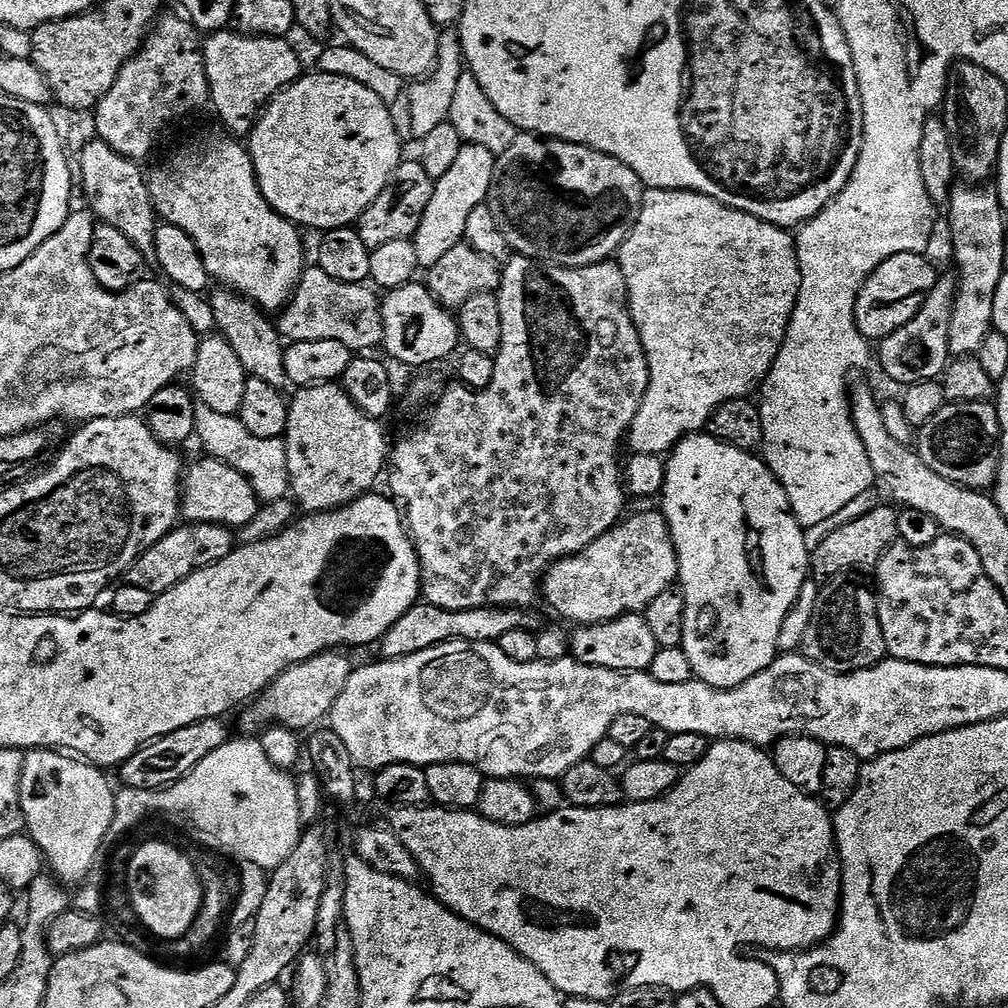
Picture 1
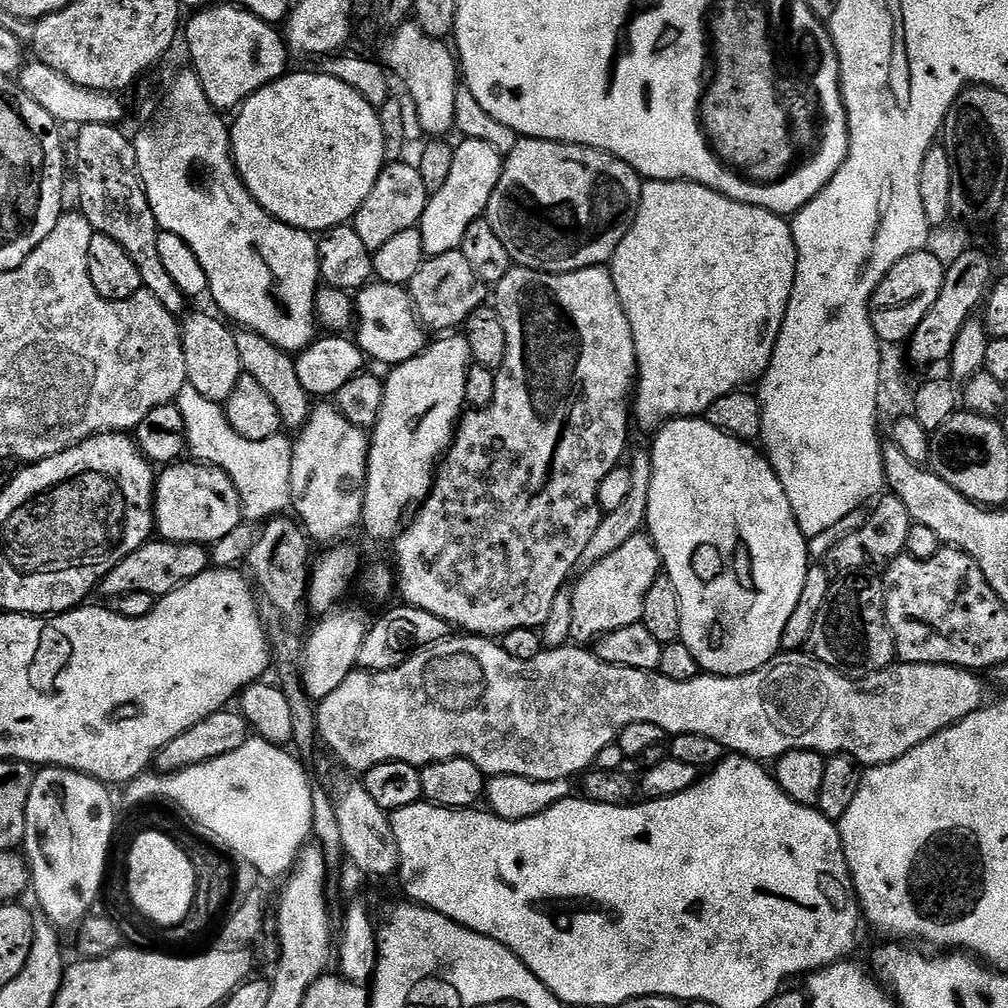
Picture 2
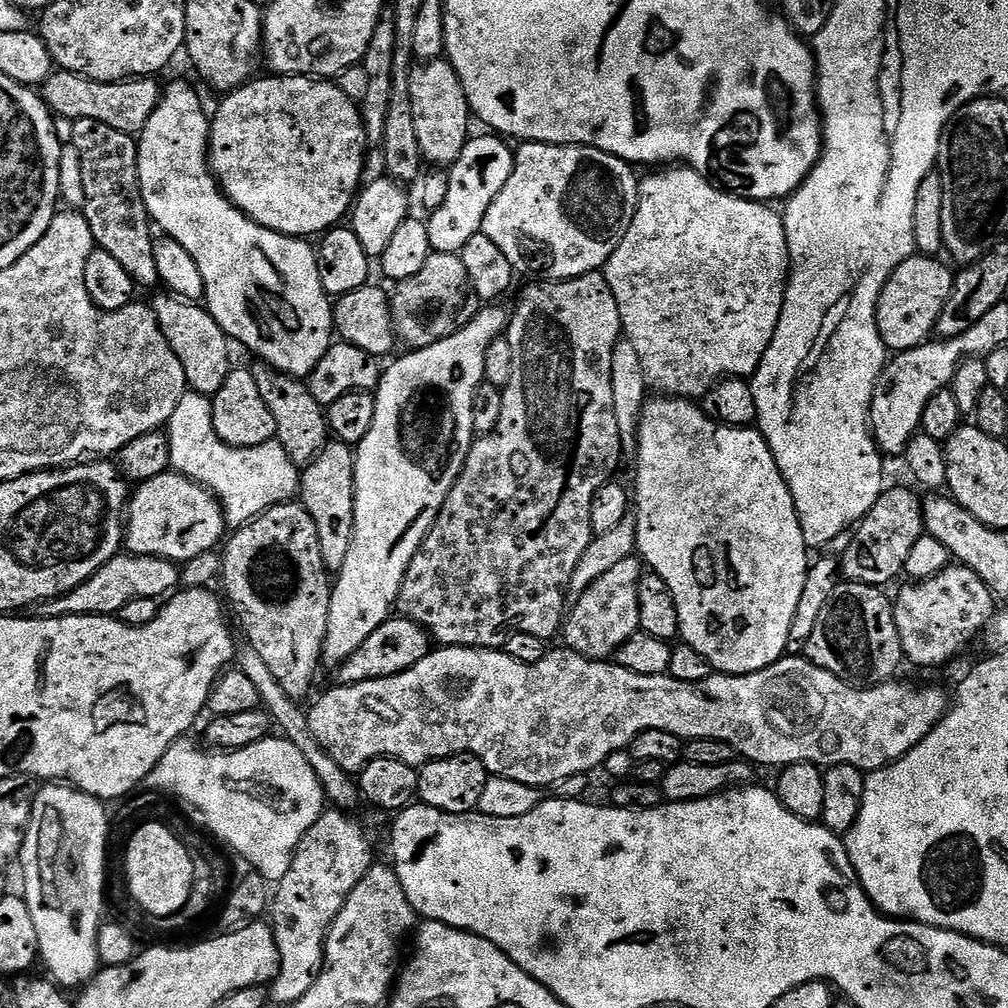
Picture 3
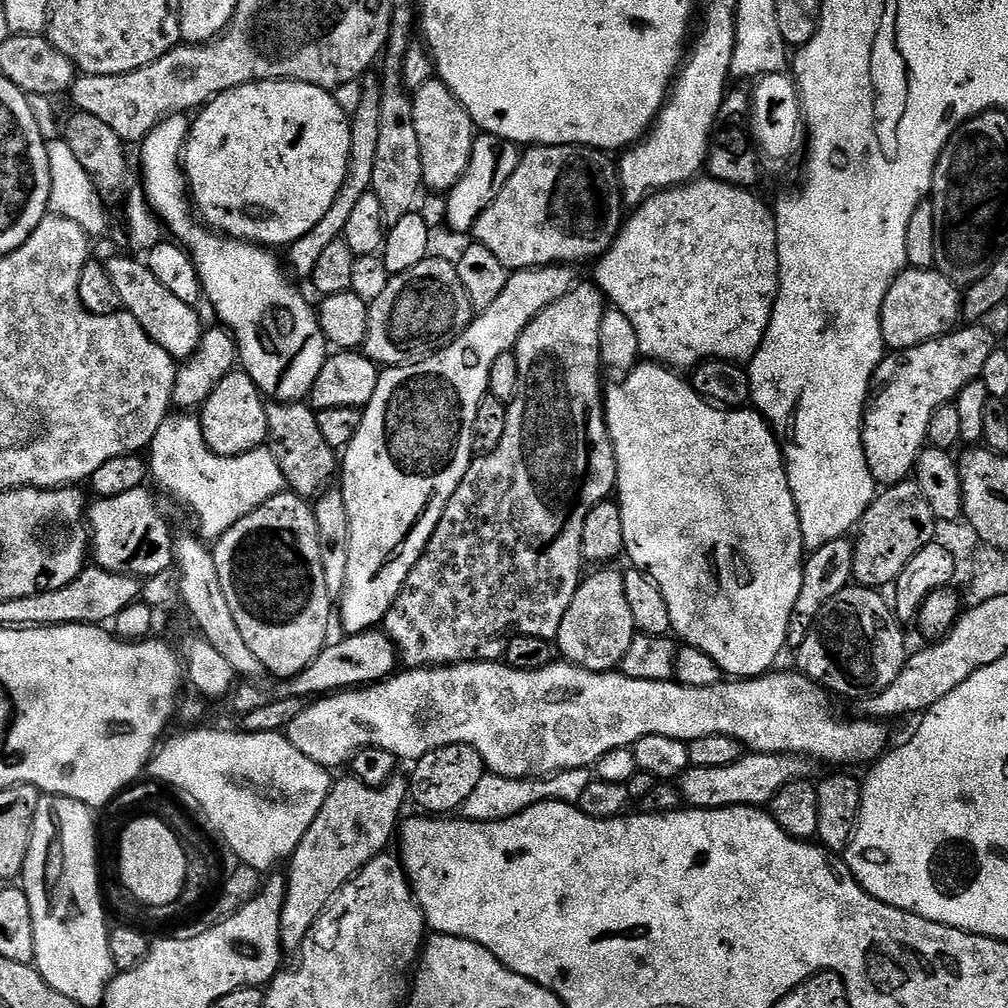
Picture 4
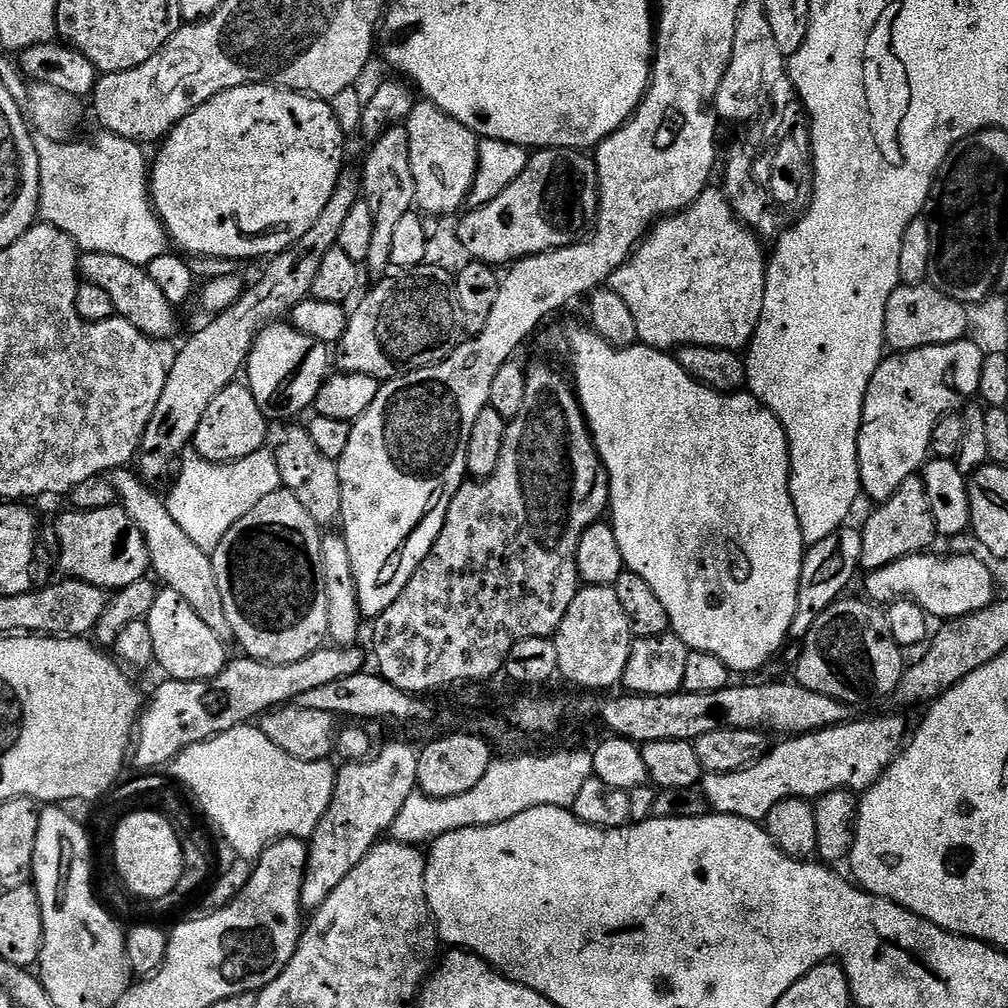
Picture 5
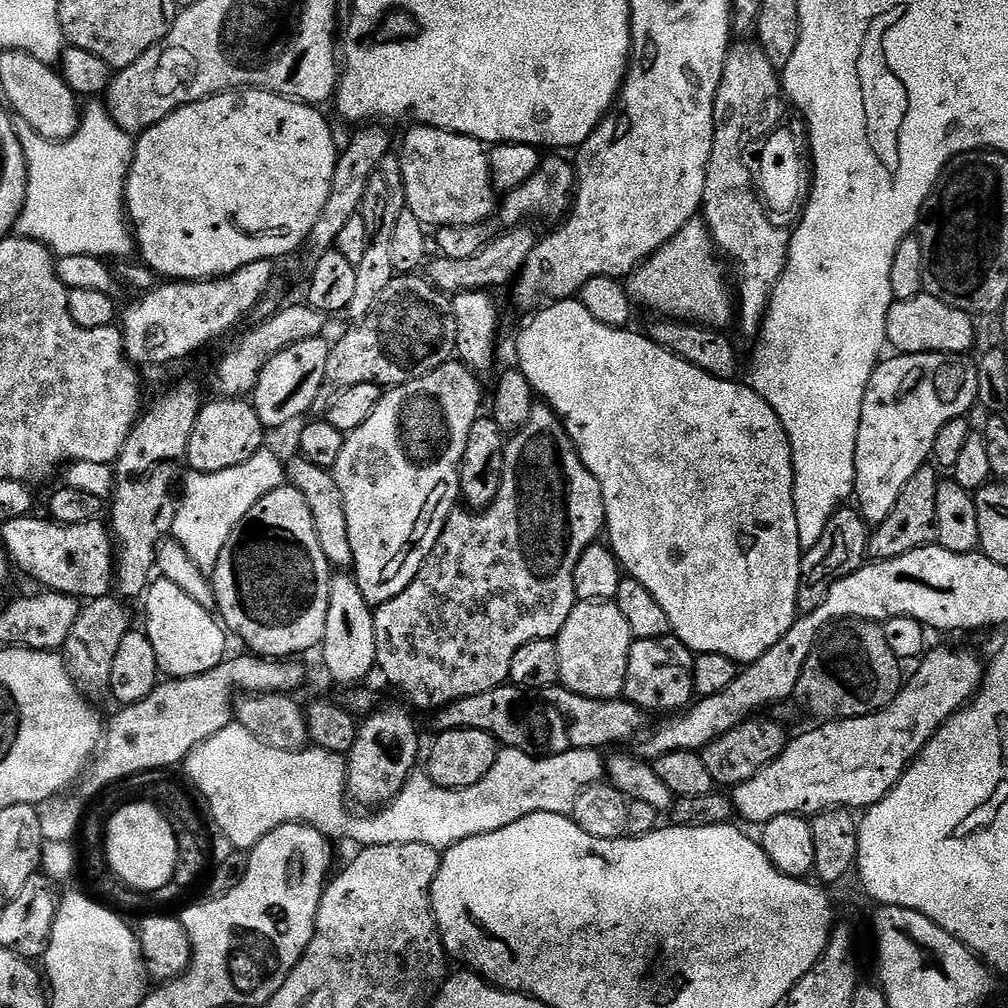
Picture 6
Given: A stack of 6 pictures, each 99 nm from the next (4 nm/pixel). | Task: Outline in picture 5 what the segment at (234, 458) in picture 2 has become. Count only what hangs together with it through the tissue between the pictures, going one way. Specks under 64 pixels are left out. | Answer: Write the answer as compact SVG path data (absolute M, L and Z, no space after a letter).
M272 450L255 452L250 454L250 458L242 458L232 464L215 464L203 460L201 456L188 454L183 457L179 468L176 485L166 492L170 518L182 526L194 546L209 554L215 551L227 531L240 518L249 514L262 498L282 488L276 453Z

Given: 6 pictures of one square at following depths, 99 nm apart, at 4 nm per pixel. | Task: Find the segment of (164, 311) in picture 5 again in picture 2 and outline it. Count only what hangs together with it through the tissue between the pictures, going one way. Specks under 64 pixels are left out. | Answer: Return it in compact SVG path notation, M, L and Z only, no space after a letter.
M196 312L193 316L185 315L180 337L188 383L194 386L194 390L198 390L198 394L202 394L202 398L224 404L230 394L234 394L234 386L238 386L242 369L238 358L236 332L219 315L216 316L207 316L204 312Z

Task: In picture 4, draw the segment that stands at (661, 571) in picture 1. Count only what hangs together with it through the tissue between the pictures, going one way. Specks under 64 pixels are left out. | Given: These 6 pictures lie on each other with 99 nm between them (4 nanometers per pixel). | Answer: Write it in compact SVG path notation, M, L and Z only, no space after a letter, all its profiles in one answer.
M604 566L593 571L596 572L593 576L585 575L581 579L554 641L559 655L567 663L591 672L619 669L622 658L626 658L626 650L630 650L630 642L638 635L634 614L630 614L630 605L626 602L624 572L614 569Z

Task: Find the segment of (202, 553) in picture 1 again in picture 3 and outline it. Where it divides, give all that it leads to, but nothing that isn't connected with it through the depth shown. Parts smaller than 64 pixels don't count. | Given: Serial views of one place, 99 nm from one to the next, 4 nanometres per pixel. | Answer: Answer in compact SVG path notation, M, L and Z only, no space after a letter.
M118 554L102 566L89 580L74 586L66 595L56 600L45 600L39 605L41 617L46 616L116 616L134 598L160 600L180 588L180 568L172 560L162 557Z

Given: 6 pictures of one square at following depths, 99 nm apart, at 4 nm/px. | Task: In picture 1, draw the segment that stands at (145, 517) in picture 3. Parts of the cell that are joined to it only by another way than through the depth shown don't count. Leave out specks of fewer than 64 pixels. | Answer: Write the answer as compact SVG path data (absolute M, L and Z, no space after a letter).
M209 456L185 471L182 480L181 513L189 523L224 524L241 528L250 523L261 506L256 491L240 471Z

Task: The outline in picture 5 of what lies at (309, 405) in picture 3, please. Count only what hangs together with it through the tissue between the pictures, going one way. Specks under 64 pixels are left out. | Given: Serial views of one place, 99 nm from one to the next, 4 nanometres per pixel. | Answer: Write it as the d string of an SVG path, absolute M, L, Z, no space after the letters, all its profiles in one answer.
M304 426L286 429L280 445L275 445L274 451L281 485L302 502L303 509L314 518L314 522L320 526L335 525L342 510L342 486L338 482L337 461L326 458L326 454L322 454L318 446L314 446L314 441Z

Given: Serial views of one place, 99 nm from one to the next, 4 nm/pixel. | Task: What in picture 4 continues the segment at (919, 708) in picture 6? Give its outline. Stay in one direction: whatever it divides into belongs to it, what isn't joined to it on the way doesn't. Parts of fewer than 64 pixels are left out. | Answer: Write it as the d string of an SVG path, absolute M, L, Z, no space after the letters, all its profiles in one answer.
M749 751L730 766L688 767L678 778L680 799L690 808L733 808L750 806L759 808L771 805L772 799L790 782L803 780L813 774L813 765L805 757L787 754L762 754Z

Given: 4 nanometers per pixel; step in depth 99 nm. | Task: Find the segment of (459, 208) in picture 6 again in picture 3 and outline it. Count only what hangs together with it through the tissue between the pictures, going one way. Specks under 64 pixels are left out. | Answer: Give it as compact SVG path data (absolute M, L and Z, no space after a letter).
M441 58L427 61L426 66L413 67L410 102L414 106L414 134L418 134L421 157L432 166L451 166L470 139L468 99L454 66Z

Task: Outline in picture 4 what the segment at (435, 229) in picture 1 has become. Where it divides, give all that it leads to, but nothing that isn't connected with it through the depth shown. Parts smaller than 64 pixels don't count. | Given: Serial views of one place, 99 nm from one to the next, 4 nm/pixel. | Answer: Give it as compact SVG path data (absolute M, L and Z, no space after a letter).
M487 134L477 135L472 144L472 157L466 166L466 174L462 174L462 178L446 196L447 227L458 232L471 233L474 222L492 205L492 200L498 198L498 194L502 194L502 186L510 182L510 174L518 170L521 155L521 149L506 138Z

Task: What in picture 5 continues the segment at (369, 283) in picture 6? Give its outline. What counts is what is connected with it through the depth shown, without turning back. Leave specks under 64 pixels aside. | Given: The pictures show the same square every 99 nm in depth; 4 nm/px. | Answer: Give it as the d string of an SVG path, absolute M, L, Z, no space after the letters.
M403 126L386 130L376 141L371 143L368 157L362 167L362 198L374 214L374 235L370 242L370 254L366 268L373 272L373 277L380 278L389 271L390 250L394 239L394 229L408 212L413 211L416 202L414 173L410 171L410 138Z

